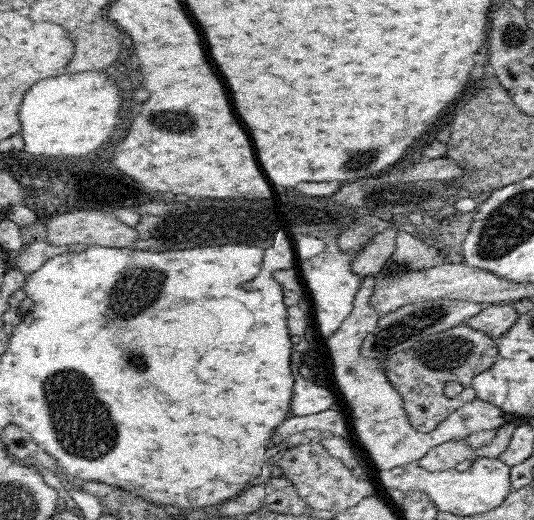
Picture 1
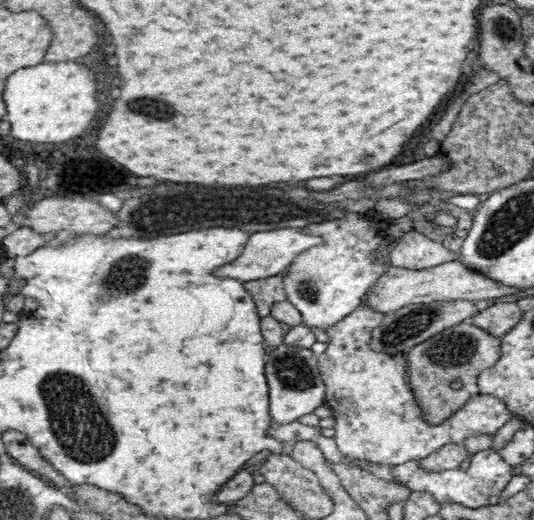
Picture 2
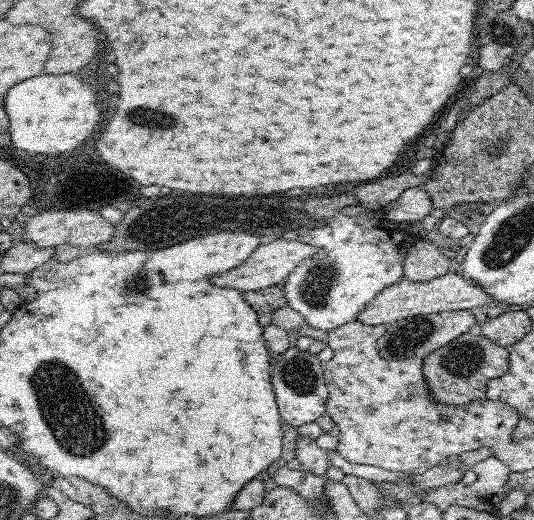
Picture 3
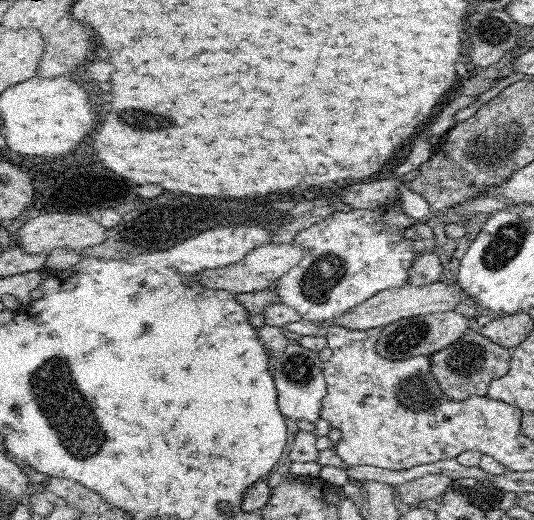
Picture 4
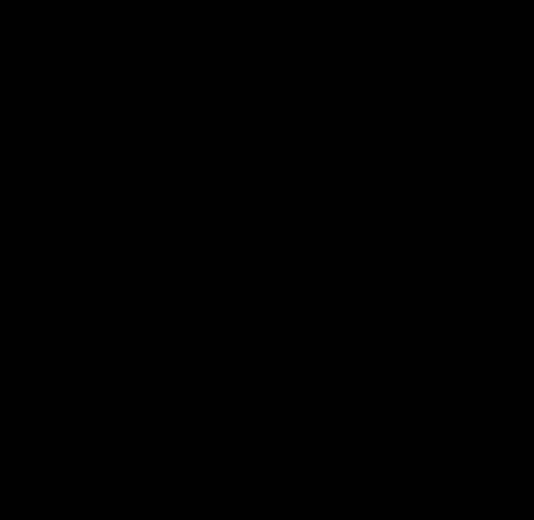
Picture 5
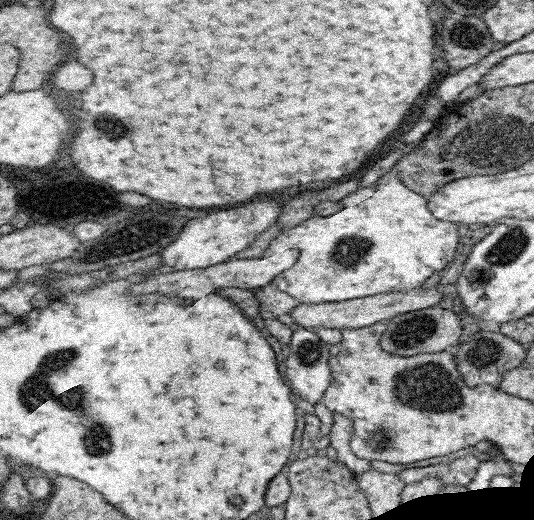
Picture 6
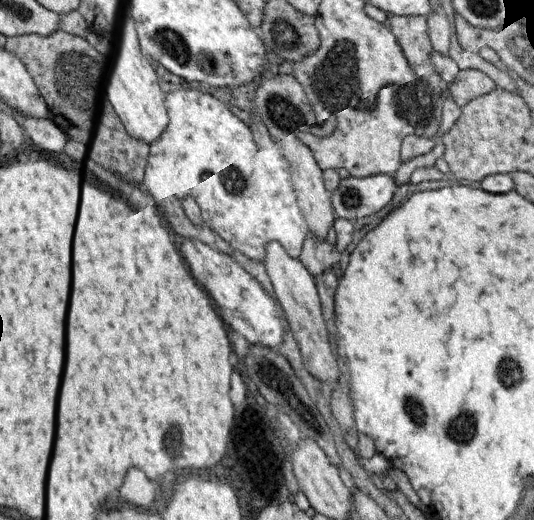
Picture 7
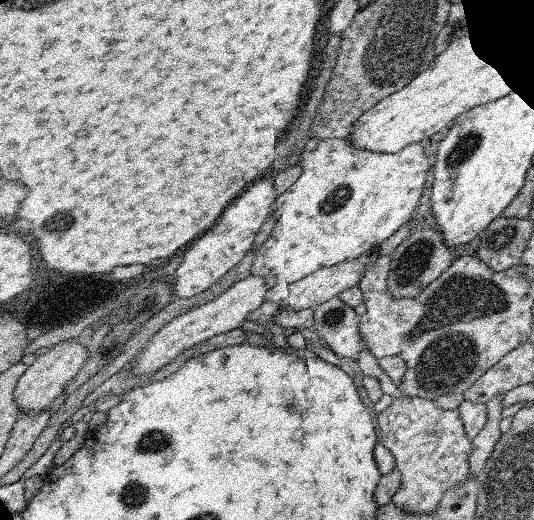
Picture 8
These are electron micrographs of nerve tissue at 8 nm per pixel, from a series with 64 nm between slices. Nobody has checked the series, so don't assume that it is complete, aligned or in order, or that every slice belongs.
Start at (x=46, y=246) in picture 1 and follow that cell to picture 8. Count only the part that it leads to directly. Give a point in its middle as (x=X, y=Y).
(x=28, y=430)

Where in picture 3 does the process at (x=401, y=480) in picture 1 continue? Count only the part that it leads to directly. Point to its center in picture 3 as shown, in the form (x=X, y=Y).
(x=484, y=496)

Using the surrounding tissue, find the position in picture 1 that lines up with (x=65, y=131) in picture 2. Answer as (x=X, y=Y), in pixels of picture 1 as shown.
(x=76, y=149)

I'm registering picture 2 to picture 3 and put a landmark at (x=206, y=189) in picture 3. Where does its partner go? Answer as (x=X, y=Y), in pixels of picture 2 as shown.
(x=199, y=180)

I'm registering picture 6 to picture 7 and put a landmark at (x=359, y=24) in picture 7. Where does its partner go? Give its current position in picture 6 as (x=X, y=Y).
(x=477, y=426)

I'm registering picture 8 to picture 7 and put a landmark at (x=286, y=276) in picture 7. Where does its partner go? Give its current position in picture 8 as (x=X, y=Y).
(x=251, y=292)

